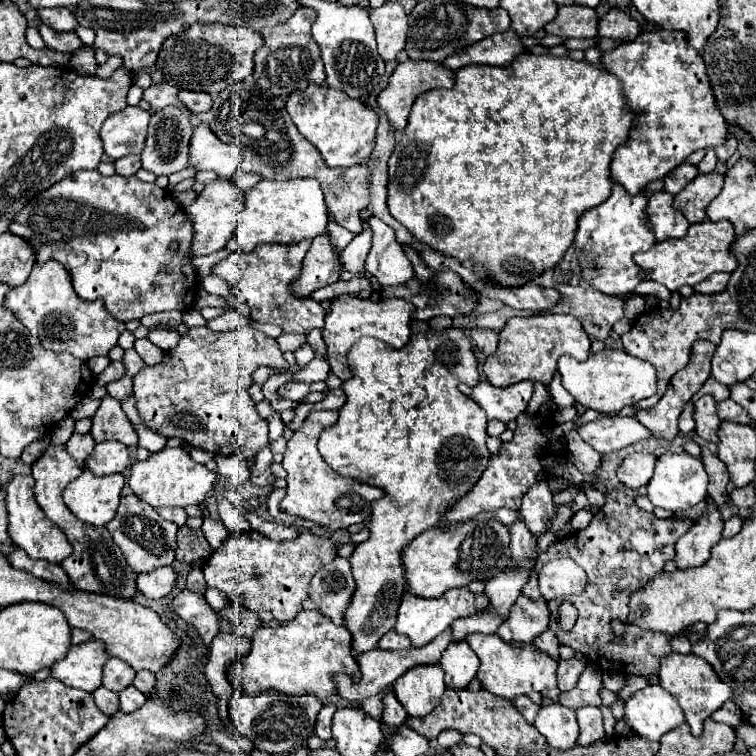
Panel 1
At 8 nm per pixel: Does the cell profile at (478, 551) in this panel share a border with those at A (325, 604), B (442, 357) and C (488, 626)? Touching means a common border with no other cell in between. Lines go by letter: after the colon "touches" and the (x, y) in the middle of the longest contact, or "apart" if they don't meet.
A: apart
B: touches (400, 560)
C: touches (499, 571)

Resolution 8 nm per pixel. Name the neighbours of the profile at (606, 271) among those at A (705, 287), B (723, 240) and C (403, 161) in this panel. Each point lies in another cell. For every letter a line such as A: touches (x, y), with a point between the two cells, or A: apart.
A: apart
B: touches (636, 263)
C: touches (589, 209)

